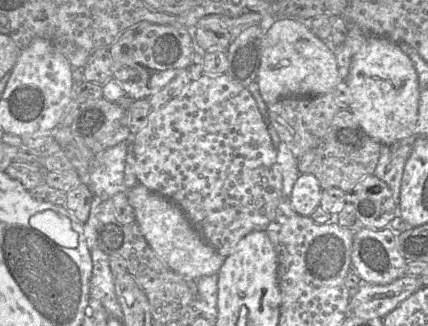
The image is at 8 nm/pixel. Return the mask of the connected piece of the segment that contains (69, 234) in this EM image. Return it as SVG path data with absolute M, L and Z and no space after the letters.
M55 211L38 212L30 217L29 223L59 246L75 248L78 245L78 234L72 229L70 220Z

